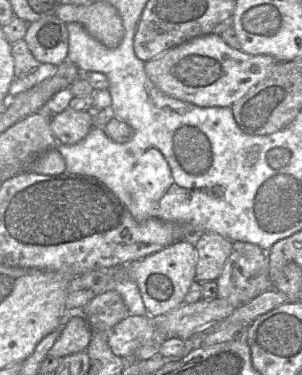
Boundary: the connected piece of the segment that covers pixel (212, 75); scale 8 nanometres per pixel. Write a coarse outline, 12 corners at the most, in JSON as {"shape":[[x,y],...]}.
{"shape":[[200,36],[145,63],[163,93],[231,107],[277,63]]}

